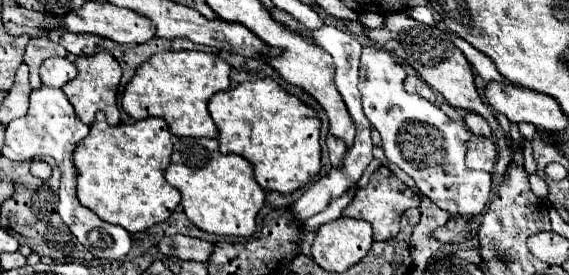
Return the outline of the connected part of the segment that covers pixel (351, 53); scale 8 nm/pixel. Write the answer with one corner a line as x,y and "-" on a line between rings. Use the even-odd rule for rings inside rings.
324,26
320,30
314,30
312,38
314,42
318,42
320,48
324,48
334,58
336,66
334,82
352,120
366,120
358,92
358,62
360,62
362,42
334,26

